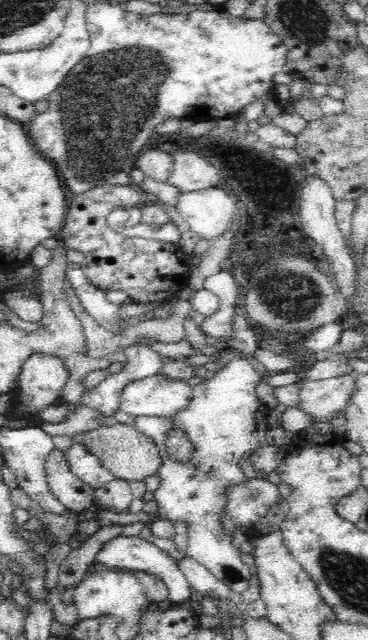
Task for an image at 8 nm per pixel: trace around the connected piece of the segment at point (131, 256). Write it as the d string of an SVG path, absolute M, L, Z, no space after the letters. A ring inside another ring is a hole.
M103 185L81 193L80 196L72 197L68 202L68 208L65 214L65 223L63 225L59 241L65 249L75 249L83 253L85 259L79 264L85 276L99 289L111 291L111 289L123 289L134 303L163 303L170 301L177 295L182 288L188 284L191 272L191 262L189 255L179 247L169 245L160 240L142 240L127 239L109 228L107 223L107 214L116 207L122 207L128 210L131 207L143 206L145 202L141 199L141 193L133 187L121 187L119 185Z

